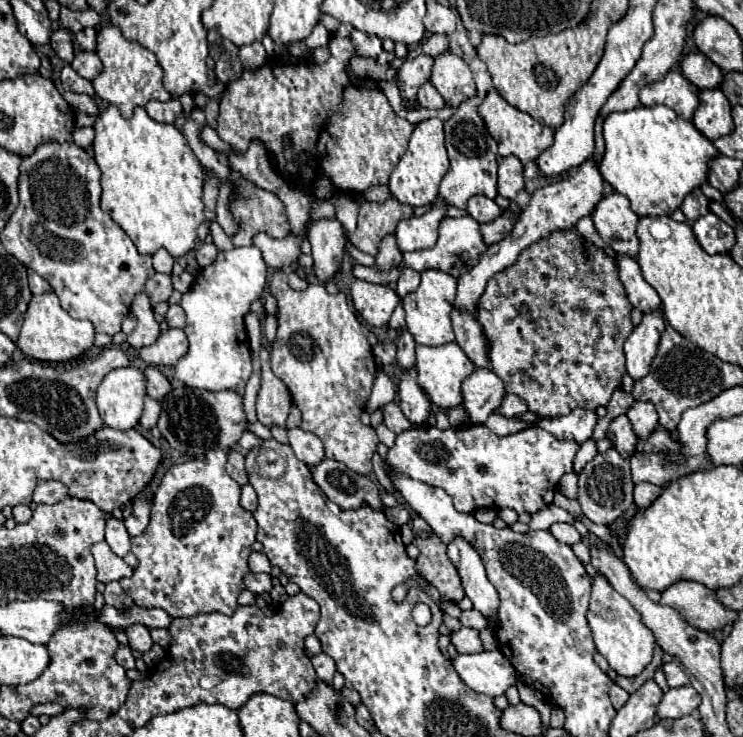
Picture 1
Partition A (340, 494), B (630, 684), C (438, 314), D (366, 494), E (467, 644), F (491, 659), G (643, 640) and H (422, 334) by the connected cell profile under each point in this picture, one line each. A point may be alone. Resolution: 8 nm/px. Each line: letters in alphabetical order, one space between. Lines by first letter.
A D
B
C H
E
F
G

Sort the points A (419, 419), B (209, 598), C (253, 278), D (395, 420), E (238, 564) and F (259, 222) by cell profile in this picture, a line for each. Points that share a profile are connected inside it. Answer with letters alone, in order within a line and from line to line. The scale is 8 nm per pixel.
A
B E
C
D
F

